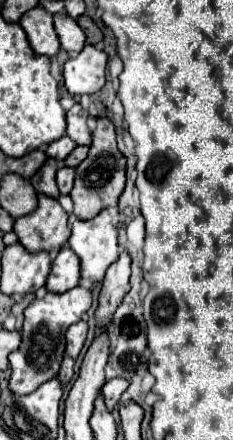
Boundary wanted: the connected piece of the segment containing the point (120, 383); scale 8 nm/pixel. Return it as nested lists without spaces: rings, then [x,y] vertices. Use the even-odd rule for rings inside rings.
[[[112,378],[112,380],[108,380],[108,382],[104,384],[102,394],[104,394],[106,406],[108,406],[110,410],[114,410],[114,408],[118,406],[118,400],[120,400],[120,396],[124,394],[126,388],[128,388],[128,382],[126,382],[124,378]]]

